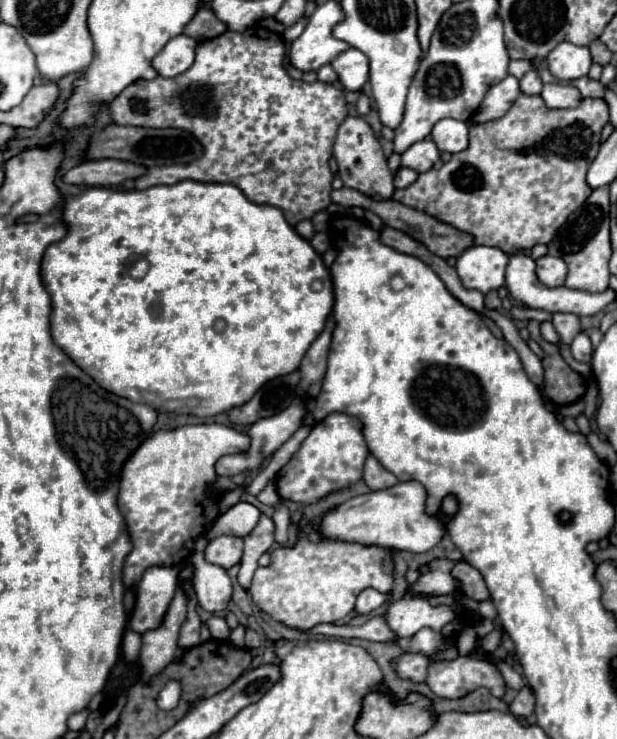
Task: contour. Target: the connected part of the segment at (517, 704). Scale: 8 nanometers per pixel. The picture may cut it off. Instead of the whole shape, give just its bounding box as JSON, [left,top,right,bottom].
[509,686,535,718]

